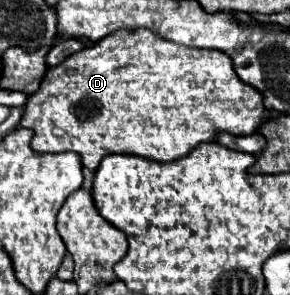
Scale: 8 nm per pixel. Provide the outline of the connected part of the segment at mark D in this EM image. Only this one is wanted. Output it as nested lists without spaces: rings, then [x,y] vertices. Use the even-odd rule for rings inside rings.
[[[138,28],[138,30],[118,30],[98,42],[88,44],[86,48],[82,48],[80,52],[72,54],[70,58],[66,58],[66,62],[60,62],[54,68],[46,70],[46,78],[42,78],[42,88],[28,96],[26,104],[24,104],[24,114],[20,120],[20,128],[30,128],[34,132],[32,136],[32,150],[36,152],[78,152],[82,166],[88,170],[96,170],[100,160],[108,154],[134,154],[134,156],[142,156],[142,158],[150,158],[156,162],[170,162],[170,160],[178,160],[182,156],[186,156],[194,146],[198,146],[200,142],[212,142],[216,140],[218,132],[230,132],[234,136],[246,136],[246,134],[254,134],[258,130],[258,126],[270,118],[270,110],[264,108],[262,104],[262,94],[244,84],[234,68],[232,68],[232,60],[218,52],[218,50],[204,50],[204,48],[188,48],[188,46],[178,46],[166,38],[158,38],[158,34],[154,34],[152,30],[146,28]]]

